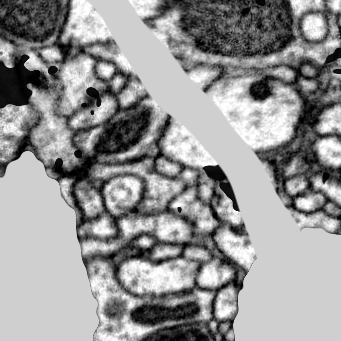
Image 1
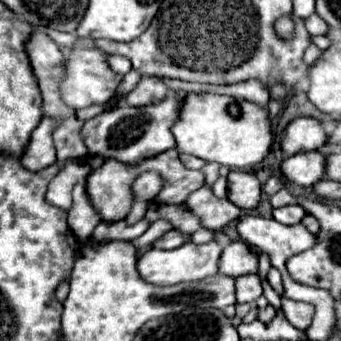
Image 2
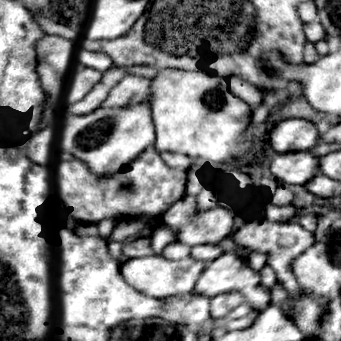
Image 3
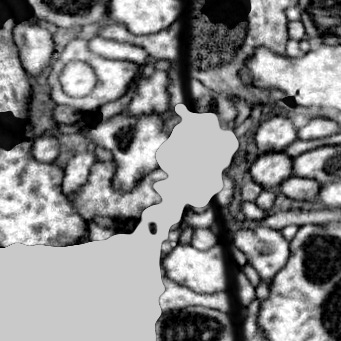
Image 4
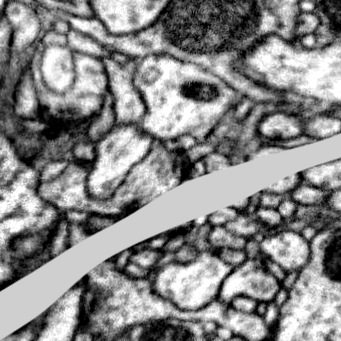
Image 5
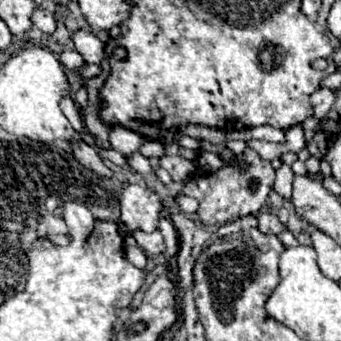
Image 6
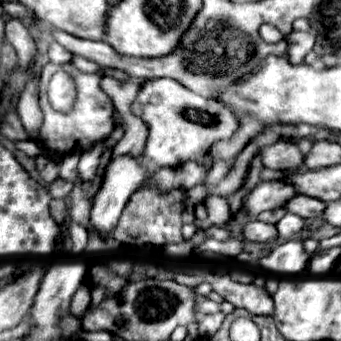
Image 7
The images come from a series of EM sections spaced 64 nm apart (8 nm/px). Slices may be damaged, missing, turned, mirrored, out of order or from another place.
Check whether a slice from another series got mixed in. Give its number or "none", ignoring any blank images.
6

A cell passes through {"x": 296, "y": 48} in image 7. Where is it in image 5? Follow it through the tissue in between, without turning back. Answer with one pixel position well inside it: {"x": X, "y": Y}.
{"x": 309, "y": 23}

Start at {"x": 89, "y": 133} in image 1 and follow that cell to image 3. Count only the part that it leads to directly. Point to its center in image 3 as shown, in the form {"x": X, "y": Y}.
{"x": 106, "y": 138}

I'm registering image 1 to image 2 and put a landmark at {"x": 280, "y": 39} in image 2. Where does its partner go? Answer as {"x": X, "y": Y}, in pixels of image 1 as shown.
{"x": 308, "y": 34}

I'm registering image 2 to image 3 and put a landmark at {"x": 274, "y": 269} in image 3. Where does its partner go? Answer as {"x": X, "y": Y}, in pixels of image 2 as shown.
{"x": 279, "y": 266}

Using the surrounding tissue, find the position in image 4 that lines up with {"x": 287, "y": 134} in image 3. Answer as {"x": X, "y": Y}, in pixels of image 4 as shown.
{"x": 275, "y": 133}

